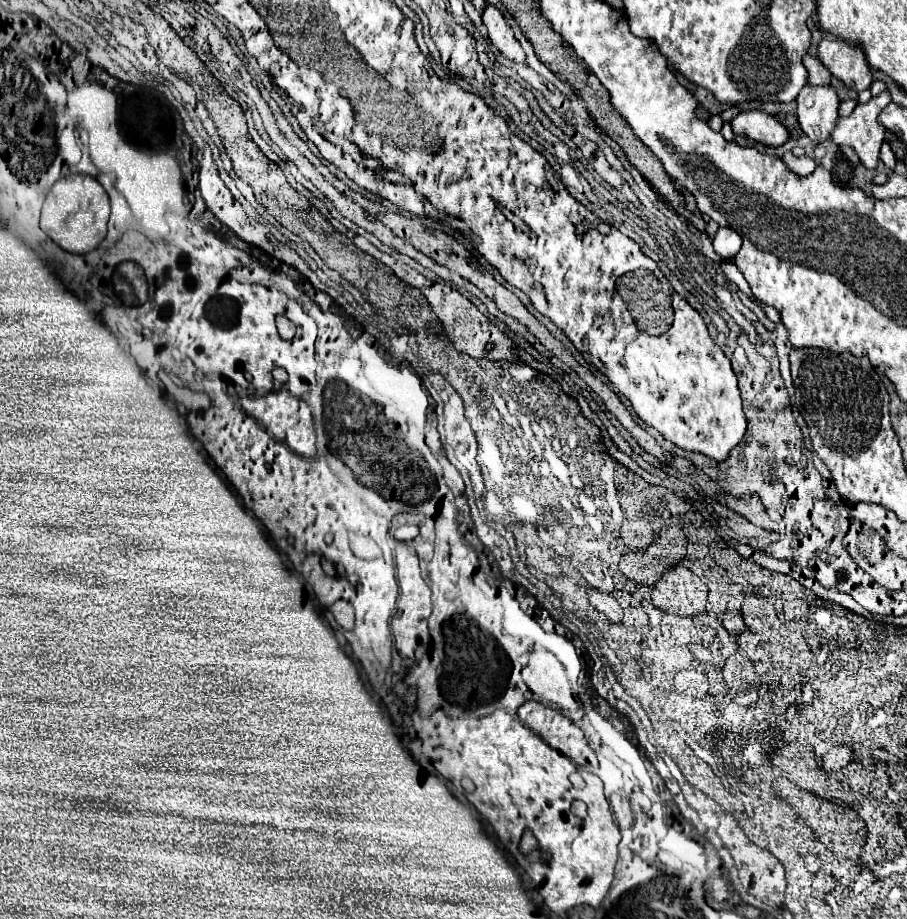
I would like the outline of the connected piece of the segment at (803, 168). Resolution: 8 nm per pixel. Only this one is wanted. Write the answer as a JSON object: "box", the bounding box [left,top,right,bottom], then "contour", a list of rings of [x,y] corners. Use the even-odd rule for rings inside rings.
{"box":[782,152,816,176],"contour":[[[786,152],[786,154],[782,156],[782,160],[784,160],[786,168],[788,168],[792,174],[796,174],[796,176],[808,176],[808,174],[812,174],[814,168],[816,168],[816,164],[814,164],[814,160],[812,160],[810,156],[796,158],[792,152]]]}

